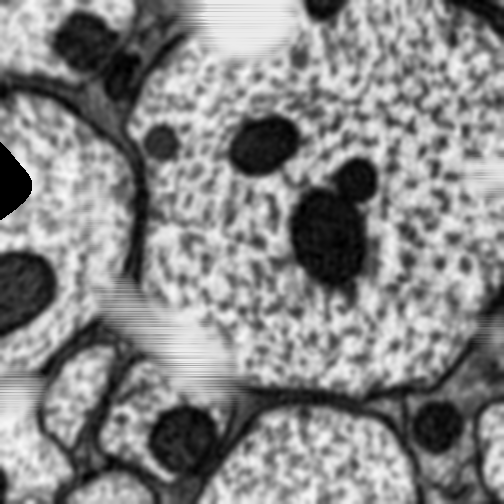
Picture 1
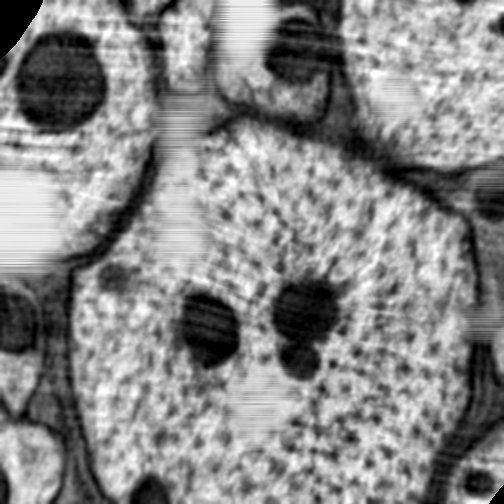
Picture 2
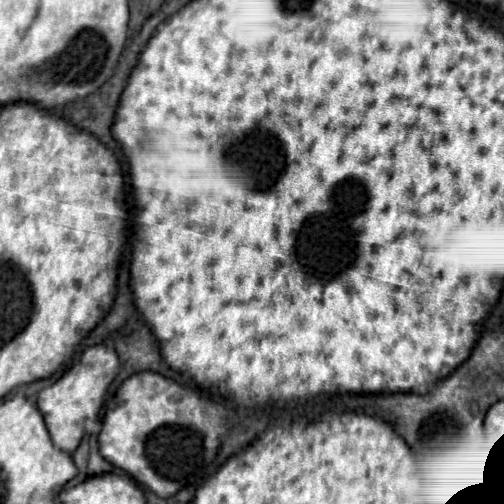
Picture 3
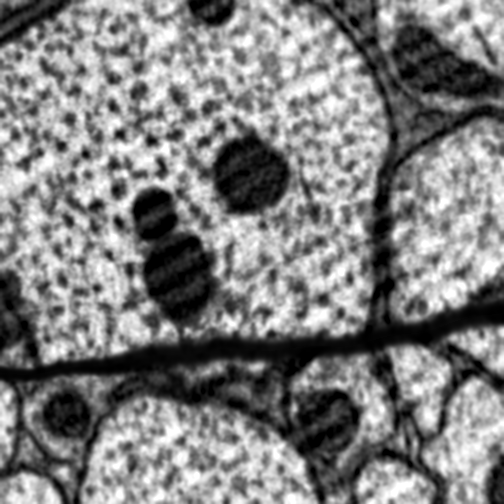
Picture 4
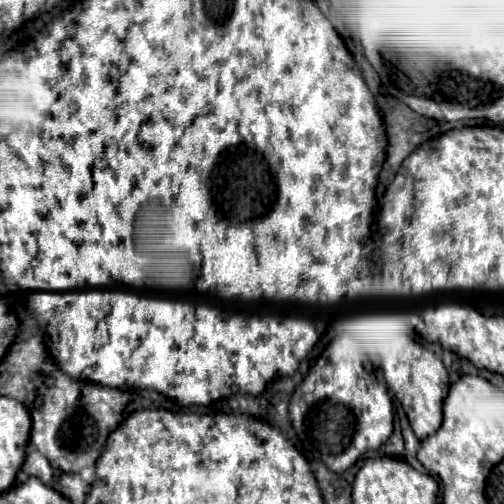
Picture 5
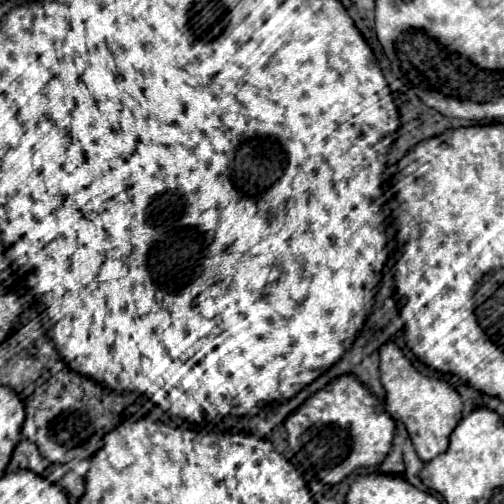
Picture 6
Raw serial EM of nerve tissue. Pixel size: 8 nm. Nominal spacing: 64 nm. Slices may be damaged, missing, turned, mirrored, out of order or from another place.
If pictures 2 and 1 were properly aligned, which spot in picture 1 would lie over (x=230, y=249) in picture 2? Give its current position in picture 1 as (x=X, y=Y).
(x=226, y=231)

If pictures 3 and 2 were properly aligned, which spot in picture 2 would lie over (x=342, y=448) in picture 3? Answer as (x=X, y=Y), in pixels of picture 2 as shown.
(x=433, y=133)

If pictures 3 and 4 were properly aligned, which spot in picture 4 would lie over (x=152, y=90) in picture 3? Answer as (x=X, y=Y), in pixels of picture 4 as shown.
(x=352, y=97)

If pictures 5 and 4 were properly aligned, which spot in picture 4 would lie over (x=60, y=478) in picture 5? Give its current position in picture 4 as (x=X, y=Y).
(x=54, y=465)

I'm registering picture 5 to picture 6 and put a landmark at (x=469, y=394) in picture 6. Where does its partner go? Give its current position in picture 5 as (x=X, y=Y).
(x=456, y=365)

